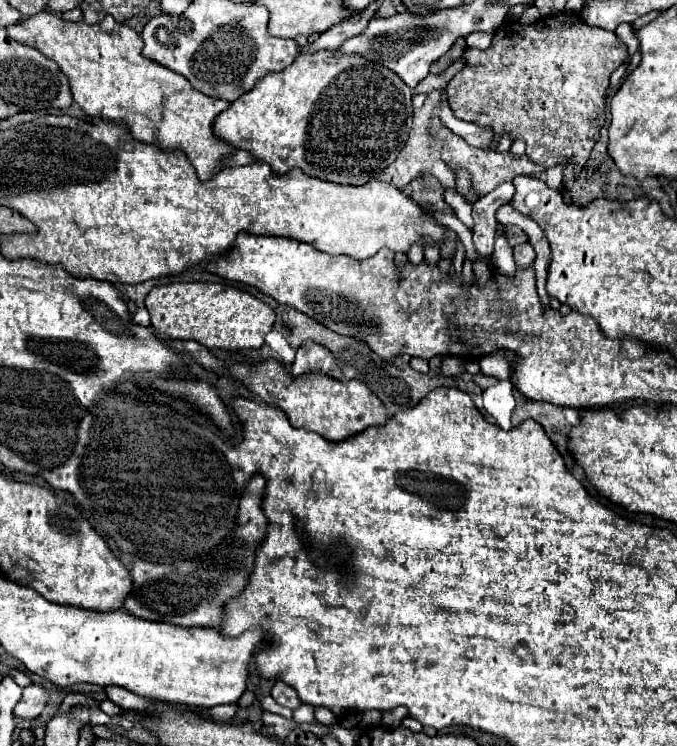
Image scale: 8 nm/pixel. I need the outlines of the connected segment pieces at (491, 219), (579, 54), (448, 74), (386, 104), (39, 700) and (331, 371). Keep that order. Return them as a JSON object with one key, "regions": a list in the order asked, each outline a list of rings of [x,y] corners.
{"regions":[[[[512,181],[500,183],[494,191],[484,195],[480,201],[472,205],[474,217],[474,247],[478,255],[490,257],[494,249],[494,227],[496,227],[496,211],[500,205],[506,205],[514,195]]],[[[558,13],[552,17],[540,17],[538,23],[522,25],[518,21],[504,21],[496,29],[492,45],[488,49],[466,49],[466,67],[448,83],[448,103],[458,119],[476,123],[480,127],[492,127],[496,139],[508,131],[512,137],[526,139],[526,153],[534,163],[544,167],[556,167],[560,161],[572,163],[578,173],[588,163],[592,147],[600,139],[604,125],[604,91],[608,79],[618,65],[624,63],[628,51],[616,33],[586,25],[580,15]]],[[[461,56],[442,75],[429,73],[414,89],[413,94],[428,94],[434,90],[442,91],[447,83],[465,66],[465,58]]],[[[322,49],[318,53],[298,55],[294,63],[280,73],[268,73],[256,89],[244,93],[216,117],[214,133],[218,133],[222,141],[236,145],[236,149],[250,151],[278,175],[298,167],[324,181],[364,185],[374,177],[374,171],[386,169],[398,157],[412,127],[412,111],[412,89],[388,67],[368,61],[364,55]]],[[[30,685],[30,687],[24,687],[24,693],[22,693],[22,699],[20,703],[16,705],[14,709],[14,715],[18,719],[36,719],[44,707],[48,705],[48,691],[40,685]]],[[[304,341],[300,345],[300,349],[296,351],[296,359],[290,365],[290,373],[294,377],[298,377],[298,375],[304,375],[310,371],[324,373],[324,375],[334,377],[334,379],[344,379],[332,353],[324,345],[318,345],[314,341]]]]}

